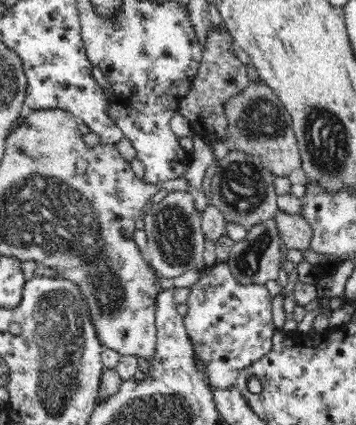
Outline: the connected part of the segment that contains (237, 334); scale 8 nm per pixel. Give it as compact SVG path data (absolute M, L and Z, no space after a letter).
M228 261L215 263L190 286L187 302L189 309L187 316L184 317L184 323L194 346L194 354L204 362L208 382L213 386L234 386L244 368L254 362L262 362L263 356L271 350L272 336L276 330L271 317L271 300L271 293L265 284L239 284L230 271Z

